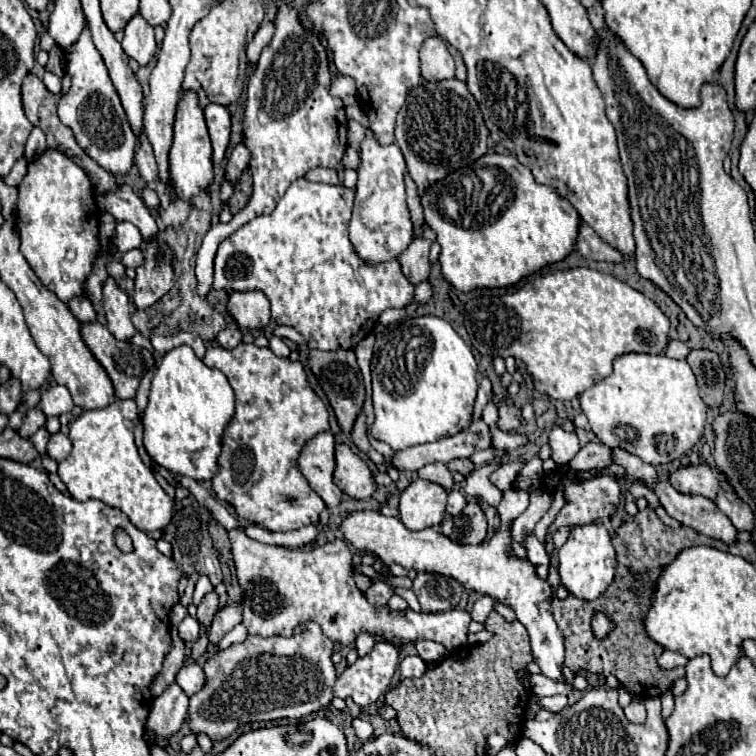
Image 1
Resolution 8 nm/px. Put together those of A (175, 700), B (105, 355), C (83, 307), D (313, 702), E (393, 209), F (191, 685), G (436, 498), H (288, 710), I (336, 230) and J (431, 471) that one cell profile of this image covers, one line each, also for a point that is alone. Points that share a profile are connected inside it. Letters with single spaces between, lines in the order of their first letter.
A
B
C
D H
E
F
G
I
J

